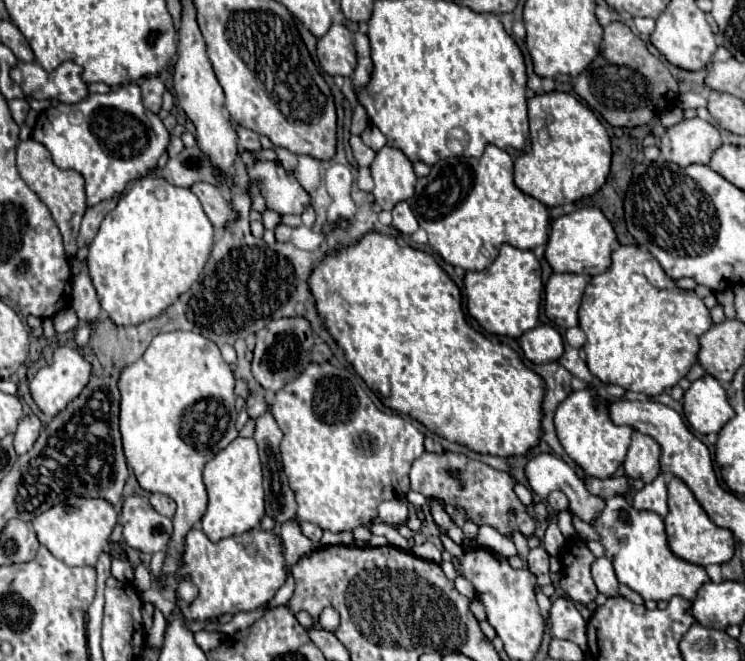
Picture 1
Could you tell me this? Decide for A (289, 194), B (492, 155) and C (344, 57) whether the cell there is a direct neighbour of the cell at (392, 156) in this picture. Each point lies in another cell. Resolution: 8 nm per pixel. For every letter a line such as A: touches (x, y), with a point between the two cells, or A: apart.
A: apart
B: touches (414, 190)
C: apart

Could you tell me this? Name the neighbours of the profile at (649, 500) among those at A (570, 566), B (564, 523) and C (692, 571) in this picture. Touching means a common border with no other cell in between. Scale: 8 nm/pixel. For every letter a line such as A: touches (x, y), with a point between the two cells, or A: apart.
A: apart
B: apart
C: touches (645, 510)

